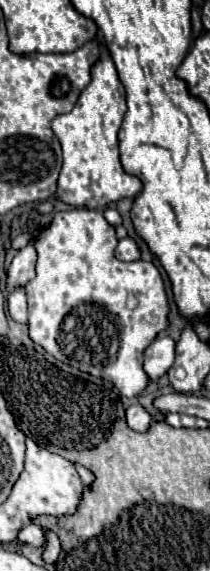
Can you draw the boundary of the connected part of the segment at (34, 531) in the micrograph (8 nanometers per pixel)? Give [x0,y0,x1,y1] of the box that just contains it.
[19,525,41,547]

